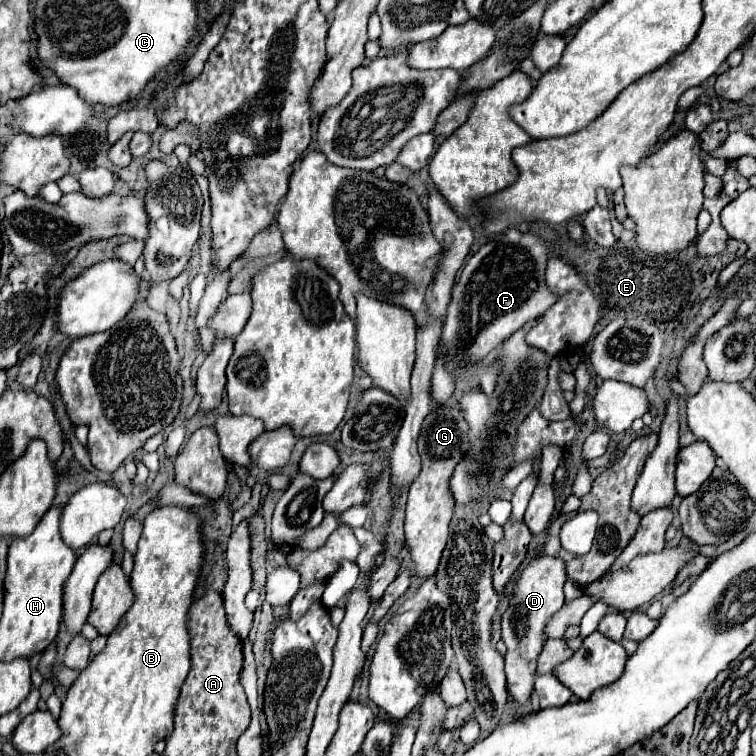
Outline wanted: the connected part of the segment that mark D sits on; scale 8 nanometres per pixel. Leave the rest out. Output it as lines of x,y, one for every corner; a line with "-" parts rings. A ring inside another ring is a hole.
540,554
532,558
526,568
520,572
520,576
514,582
514,596
508,602
506,612
502,614
502,640
508,646
506,652
506,680
508,680
508,692
512,698
512,704
526,704
534,690
534,678
536,678
536,660
544,644
544,626
556,610
564,606
564,582
566,576
566,562
560,558
552,558
546,554

